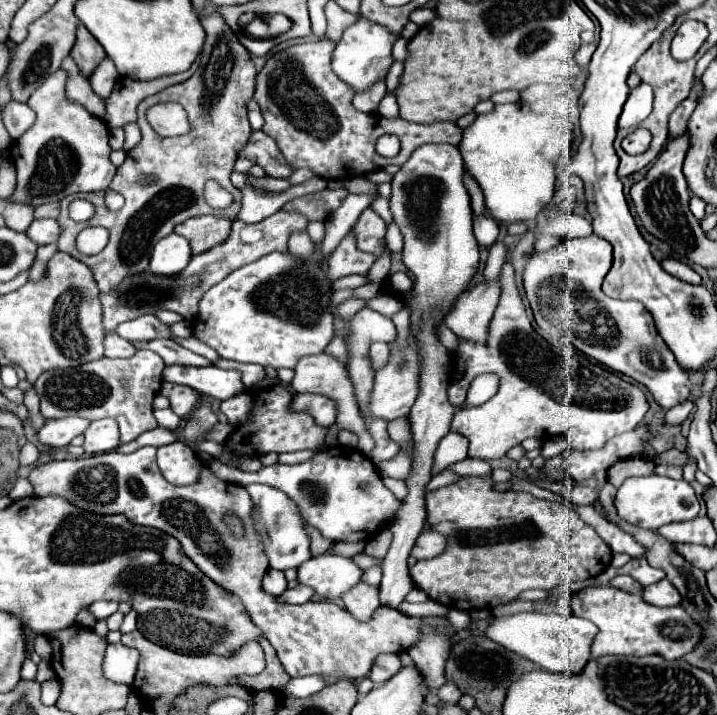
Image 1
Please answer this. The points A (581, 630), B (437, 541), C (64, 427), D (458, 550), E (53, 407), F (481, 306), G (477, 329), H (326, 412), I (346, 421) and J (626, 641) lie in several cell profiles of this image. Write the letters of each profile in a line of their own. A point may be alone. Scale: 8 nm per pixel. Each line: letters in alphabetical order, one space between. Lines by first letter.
A
B
C
D
E
F G
H
I
J

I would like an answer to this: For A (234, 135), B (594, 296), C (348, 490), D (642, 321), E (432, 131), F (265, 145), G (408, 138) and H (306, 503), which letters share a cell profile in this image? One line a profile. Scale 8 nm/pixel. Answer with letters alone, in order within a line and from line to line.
A
B D
C H
E G
F

